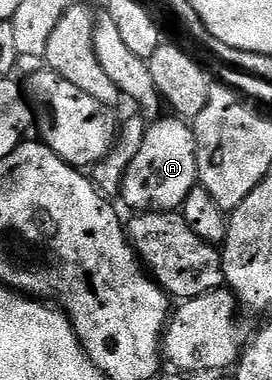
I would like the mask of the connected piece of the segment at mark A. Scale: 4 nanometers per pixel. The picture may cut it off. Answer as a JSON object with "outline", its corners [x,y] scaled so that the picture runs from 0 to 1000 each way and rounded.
{"outline":[[[651,305],[621,308],[596,311],[585,321],[555,318],[540,329],[515,400],[485,411],[463,461],[449,466],[445,539],[463,539],[478,558],[618,563],[665,555],[676,526],[691,526],[691,505],[706,505],[706,495],[732,487],[713,334],[695,318]]]}

